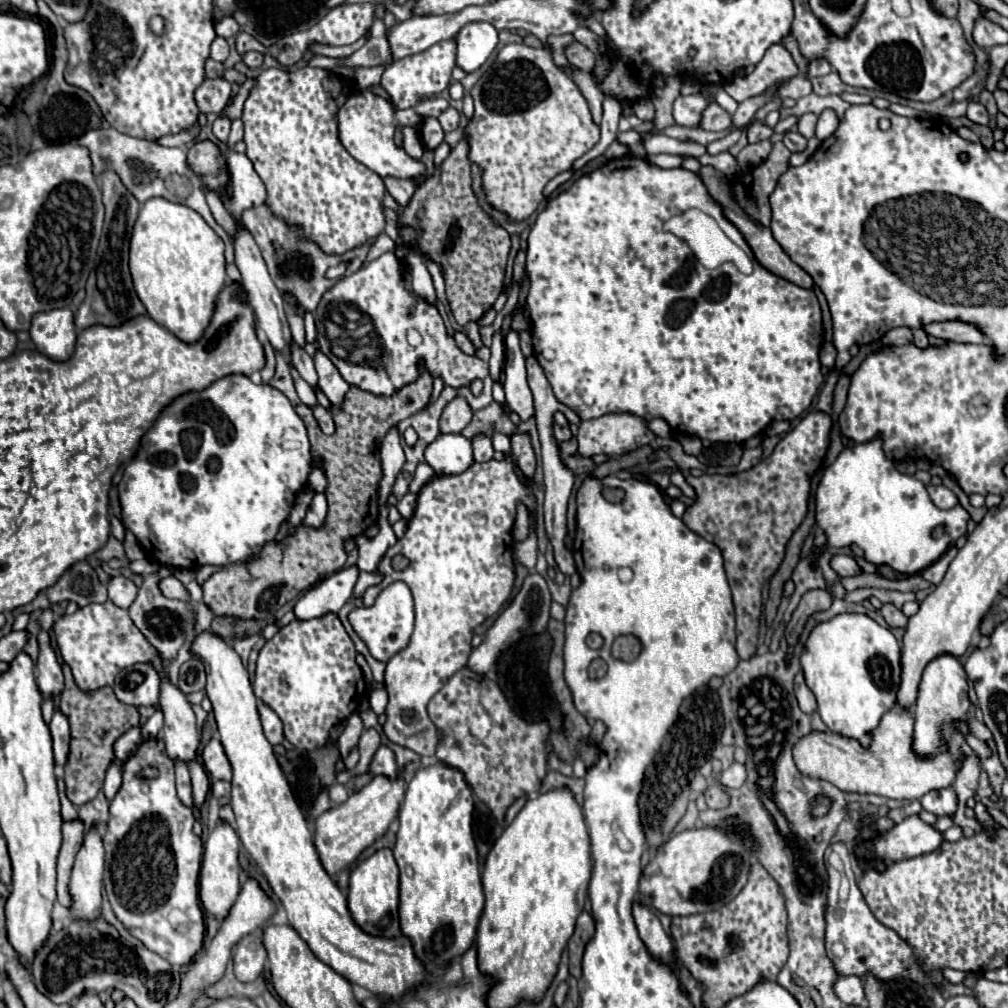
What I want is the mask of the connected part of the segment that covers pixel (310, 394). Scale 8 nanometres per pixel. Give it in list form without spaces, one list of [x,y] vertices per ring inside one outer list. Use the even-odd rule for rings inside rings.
[[[287,360],[287,364],[289,364],[289,368],[291,368],[291,376],[293,376],[293,380],[295,380],[295,390],[297,390],[299,398],[301,398],[301,402],[307,404],[307,406],[315,406],[315,404],[317,404],[317,398],[315,398],[313,388],[311,388],[309,384],[305,384],[305,380],[301,380],[301,374],[293,368],[293,364],[291,364],[289,360]]]

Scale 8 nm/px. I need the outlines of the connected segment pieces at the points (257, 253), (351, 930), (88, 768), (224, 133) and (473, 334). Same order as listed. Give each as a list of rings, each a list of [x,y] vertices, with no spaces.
[[[239,228],[237,230],[237,240],[235,240],[235,264],[243,276],[243,286],[245,286],[245,292],[247,292],[247,298],[249,298],[249,304],[255,312],[255,320],[257,320],[257,328],[265,332],[265,336],[269,338],[269,342],[273,344],[275,350],[279,352],[287,352],[289,354],[289,346],[291,346],[291,330],[289,330],[289,324],[287,324],[287,318],[285,318],[285,302],[273,282],[273,278],[269,276],[267,272],[267,266],[265,266],[265,260],[261,256],[261,250],[259,246],[255,244],[253,236],[249,230],[243,230]]]
[[[199,632],[191,642],[191,650],[205,664],[205,692],[213,704],[217,732],[233,770],[231,806],[237,818],[237,834],[285,908],[289,924],[319,960],[329,964],[351,984],[403,1000],[409,990],[425,982],[425,966],[417,960],[413,942],[407,936],[381,938],[363,932],[349,912],[347,896],[323,870],[307,820],[277,764],[273,746],[263,734],[257,698],[239,654],[227,640],[213,632]]]
[[[63,664],[63,674],[65,674],[65,688],[59,700],[59,708],[69,718],[71,724],[71,748],[65,764],[65,794],[75,806],[81,806],[93,800],[97,792],[103,788],[105,772],[113,760],[113,742],[123,732],[137,726],[139,712],[135,706],[119,702],[111,686],[99,688],[95,692],[83,692],[75,684],[71,668],[67,664]]]
[[[217,118],[215,120],[215,124],[213,124],[213,136],[219,140],[219,142],[227,142],[227,138],[229,138],[229,128],[231,128],[231,122],[227,120],[227,118]]]
[[[469,322],[464,326],[464,330],[468,338],[472,341],[475,350],[483,346],[481,336],[479,334],[479,325],[476,322]]]

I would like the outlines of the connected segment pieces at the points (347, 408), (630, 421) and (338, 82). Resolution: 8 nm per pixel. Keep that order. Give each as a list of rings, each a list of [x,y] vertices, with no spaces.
[[[421,372],[421,376],[413,382],[401,388],[401,392],[395,392],[393,396],[373,396],[371,392],[363,392],[361,388],[349,388],[345,394],[345,400],[341,406],[331,404],[331,416],[335,420],[335,434],[323,436],[319,428],[307,428],[307,436],[311,442],[311,456],[313,456],[313,468],[323,466],[325,478],[327,478],[327,518],[321,528],[309,528],[309,526],[297,526],[291,536],[287,536],[287,546],[279,542],[269,542],[261,552],[249,560],[241,560],[237,564],[227,564],[223,570],[211,574],[203,582],[203,600],[217,616],[237,616],[237,618],[267,618],[269,608],[283,608],[287,602],[301,596],[305,590],[309,590],[321,576],[331,576],[333,572],[341,570],[347,552],[345,542],[363,534],[367,528],[371,528],[377,522],[379,516],[379,480],[381,480],[381,456],[377,440],[385,436],[385,432],[401,422],[401,418],[407,418],[415,412],[419,412],[431,398],[433,392],[433,376],[429,372]]]
[[[605,414],[601,418],[583,420],[579,426],[579,454],[591,458],[591,454],[627,454],[639,446],[651,444],[655,434],[649,430],[647,422],[635,414]]]
[[[311,66],[297,70],[267,68],[255,78],[241,116],[245,126],[243,142],[247,146],[247,156],[267,188],[265,204],[269,212],[287,222],[287,226],[299,226],[303,236],[315,242],[325,254],[345,254],[353,248],[365,246],[385,228],[383,178],[365,168],[365,164],[357,162],[337,136],[337,112],[353,92],[353,80],[337,76],[331,70]]]

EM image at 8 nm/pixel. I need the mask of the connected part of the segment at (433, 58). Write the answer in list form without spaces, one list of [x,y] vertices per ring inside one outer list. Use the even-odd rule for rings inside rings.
[[[450,39],[433,44],[425,52],[419,52],[419,54],[413,54],[413,56],[405,56],[405,58],[393,62],[385,70],[385,76],[381,76],[381,86],[385,88],[385,92],[389,94],[389,98],[393,100],[393,104],[399,110],[417,106],[419,102],[427,100],[429,96],[439,94],[445,88],[449,88],[451,70],[455,66],[455,52],[457,52],[457,44],[454,39]]]

